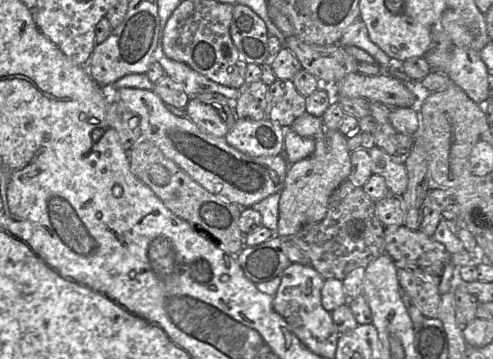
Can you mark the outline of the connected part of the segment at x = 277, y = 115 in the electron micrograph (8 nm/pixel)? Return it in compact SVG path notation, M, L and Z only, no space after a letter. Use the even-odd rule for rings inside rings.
M276 79L268 86L271 110L267 118L281 127L292 123L306 113L306 98L296 89L292 80Z

